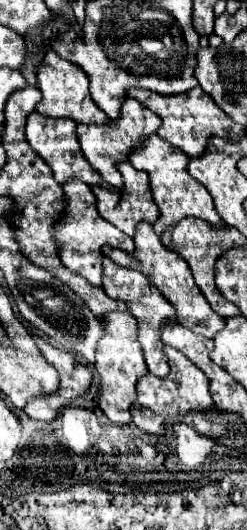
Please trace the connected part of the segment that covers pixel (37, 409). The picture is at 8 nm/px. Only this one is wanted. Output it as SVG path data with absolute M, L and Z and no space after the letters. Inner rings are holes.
M52 395L44 397L44 399L30 399L28 405L26 405L26 415L30 419L38 419L38 421L46 421L46 423L52 423L58 413L62 411L62 407L66 407L64 403L58 403L58 399Z

